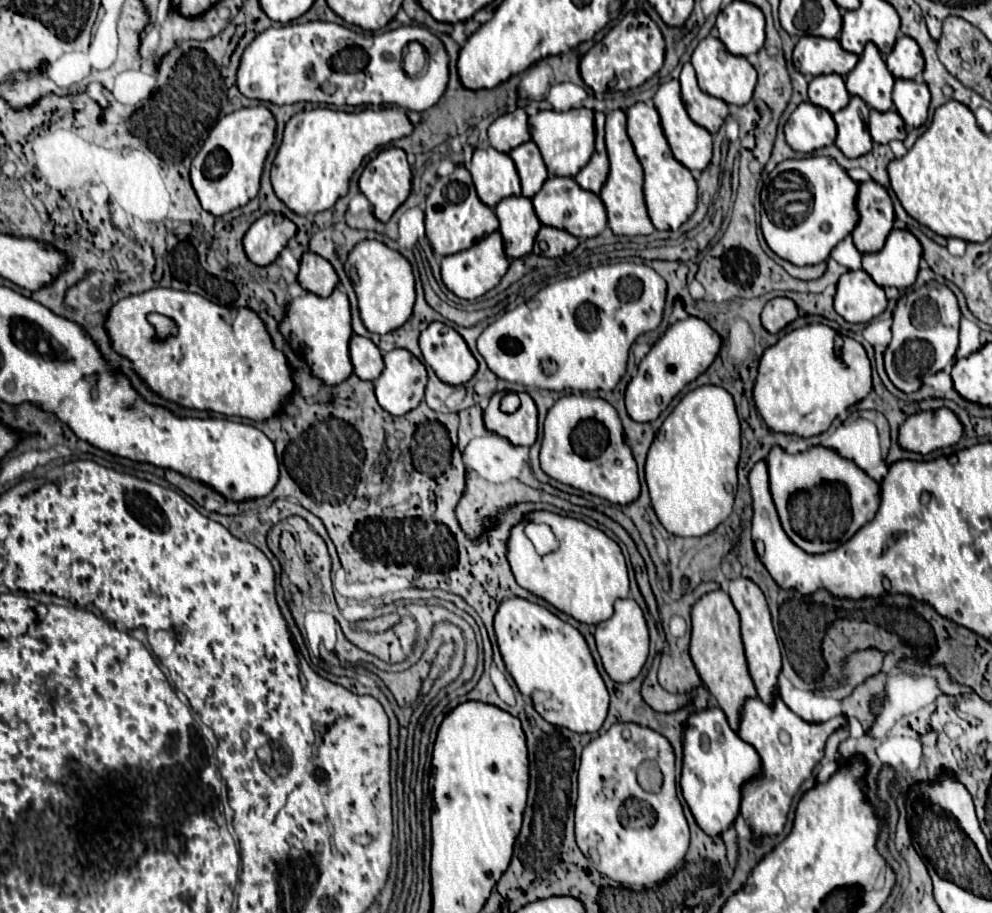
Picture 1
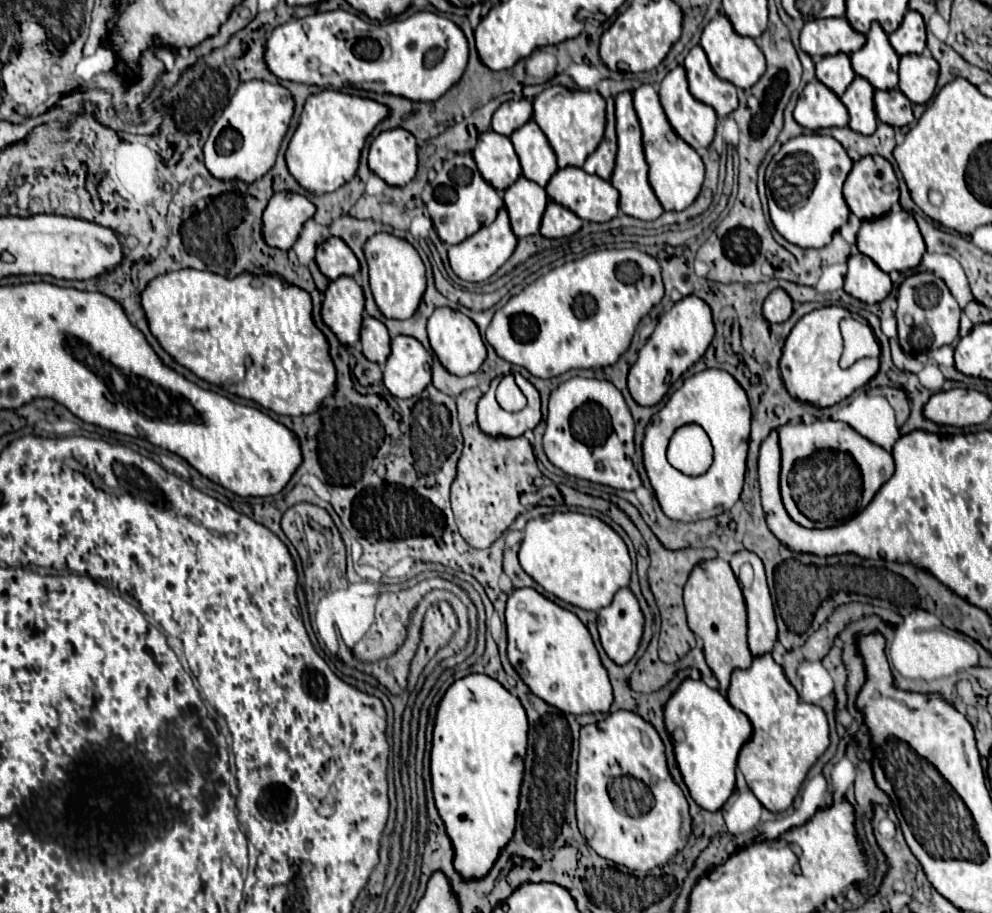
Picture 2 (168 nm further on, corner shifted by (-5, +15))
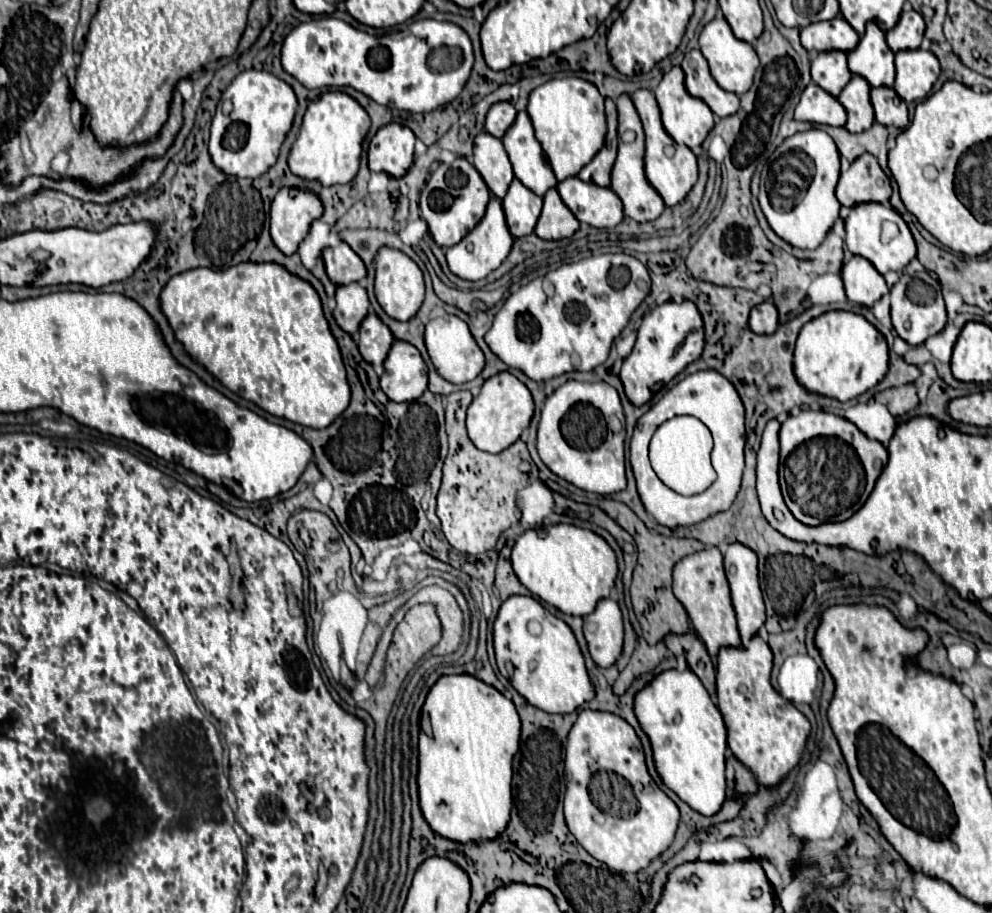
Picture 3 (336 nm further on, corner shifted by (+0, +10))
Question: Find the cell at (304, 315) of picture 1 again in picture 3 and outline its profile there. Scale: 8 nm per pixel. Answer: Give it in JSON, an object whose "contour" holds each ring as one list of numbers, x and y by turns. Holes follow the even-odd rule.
{"contour":[[357,282,339,286,335,292,335,300,337,300,337,306,333,310,333,318,337,326,347,334,355,334,361,320,369,312,369,298,365,288]]}

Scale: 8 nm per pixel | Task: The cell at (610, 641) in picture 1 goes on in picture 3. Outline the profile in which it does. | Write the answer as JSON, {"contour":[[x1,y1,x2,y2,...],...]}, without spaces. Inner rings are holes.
{"contour":[[599,600,595,612,583,618,583,632,595,664,607,668,623,652,623,614,615,600]]}

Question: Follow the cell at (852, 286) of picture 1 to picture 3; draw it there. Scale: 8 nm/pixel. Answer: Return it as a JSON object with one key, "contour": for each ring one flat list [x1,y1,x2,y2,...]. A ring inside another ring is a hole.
{"contour":[[853,256,841,270,847,298,855,304,871,306,889,292,883,276,863,256]]}

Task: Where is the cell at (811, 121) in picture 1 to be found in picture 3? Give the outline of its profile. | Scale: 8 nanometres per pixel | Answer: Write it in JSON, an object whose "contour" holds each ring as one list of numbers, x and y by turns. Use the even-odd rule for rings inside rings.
{"contour":[[813,82,801,94,801,100,795,108,795,120,827,126,845,126,847,114,837,98,833,98]]}

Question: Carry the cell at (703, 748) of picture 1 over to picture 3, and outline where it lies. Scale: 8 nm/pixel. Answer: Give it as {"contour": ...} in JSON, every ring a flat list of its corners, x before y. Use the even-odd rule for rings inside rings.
{"contour":[[667,670,635,696,635,714,653,746,653,760,665,786,703,816,721,810,727,798,727,726,701,680,691,672]]}

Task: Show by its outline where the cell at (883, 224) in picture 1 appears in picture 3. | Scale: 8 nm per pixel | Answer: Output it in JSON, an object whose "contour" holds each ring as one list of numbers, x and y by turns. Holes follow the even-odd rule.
{"contour":[[861,154,847,172,841,174,837,184,837,200,845,208,863,202,889,202,891,182,871,154]]}

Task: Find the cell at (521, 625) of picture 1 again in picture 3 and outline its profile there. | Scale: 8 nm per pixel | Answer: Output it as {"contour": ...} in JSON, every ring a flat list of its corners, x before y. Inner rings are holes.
{"contour":[[509,596,497,614,495,626,493,626,493,642,495,642,495,654,497,654,497,666,505,678,513,684,513,688,535,708,541,708,549,714,571,714,585,702,595,698,595,688,591,684,591,678,587,674,583,654,579,650,577,638,573,630,557,616,553,616,547,608,543,608,535,598,531,596],[531,624,541,624,539,632,531,630]]}

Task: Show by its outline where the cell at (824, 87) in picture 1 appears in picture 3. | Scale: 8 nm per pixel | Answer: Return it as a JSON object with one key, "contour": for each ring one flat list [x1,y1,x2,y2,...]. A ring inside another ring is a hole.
{"contour":[[839,50,817,54,817,58,811,62,811,78,831,96,839,96,839,92,851,80,847,54]]}

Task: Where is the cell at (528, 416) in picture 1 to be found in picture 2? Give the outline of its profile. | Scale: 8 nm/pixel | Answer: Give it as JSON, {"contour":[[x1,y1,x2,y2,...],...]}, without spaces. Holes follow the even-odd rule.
{"contour":[[516,373,516,383,522,389,522,393,526,395,528,405,518,413,508,413,498,405,496,395,494,395,498,381,500,379,494,379,490,383,490,389,478,401,478,409,476,409,478,427,482,429,482,433,486,433,488,437,494,437,494,439,520,437,520,435,524,435,524,431,534,429,542,419,540,393,528,379,524,379,520,373]]}

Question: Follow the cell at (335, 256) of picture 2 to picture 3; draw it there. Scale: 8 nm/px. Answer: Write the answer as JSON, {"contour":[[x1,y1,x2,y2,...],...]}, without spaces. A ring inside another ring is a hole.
{"contour":[[345,242,337,244,335,248,325,248,323,262,325,262,327,276,335,286,359,282,367,274,361,258]]}

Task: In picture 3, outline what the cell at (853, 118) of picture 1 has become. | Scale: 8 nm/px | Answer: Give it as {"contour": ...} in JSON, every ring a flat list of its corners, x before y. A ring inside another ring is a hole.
{"contour":[[853,76,851,82,839,94,839,102,847,110,845,128,853,134,867,130,875,122,873,106,869,100,869,90,871,90,871,86,867,86,867,82,863,82,863,78]]}

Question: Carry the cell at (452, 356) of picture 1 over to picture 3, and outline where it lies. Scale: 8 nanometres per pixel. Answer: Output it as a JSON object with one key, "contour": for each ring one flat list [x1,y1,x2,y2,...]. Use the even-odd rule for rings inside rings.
{"contour":[[447,314,447,316,441,316,441,318,433,318,433,320,427,322,427,326,425,326,425,346,427,346,427,352,429,352,431,362,435,364,437,372,447,382,463,384,463,382,475,380,477,374,485,366,485,356,483,356,481,348,477,346,475,338,471,336,469,326,461,318,457,318,453,314]]}

